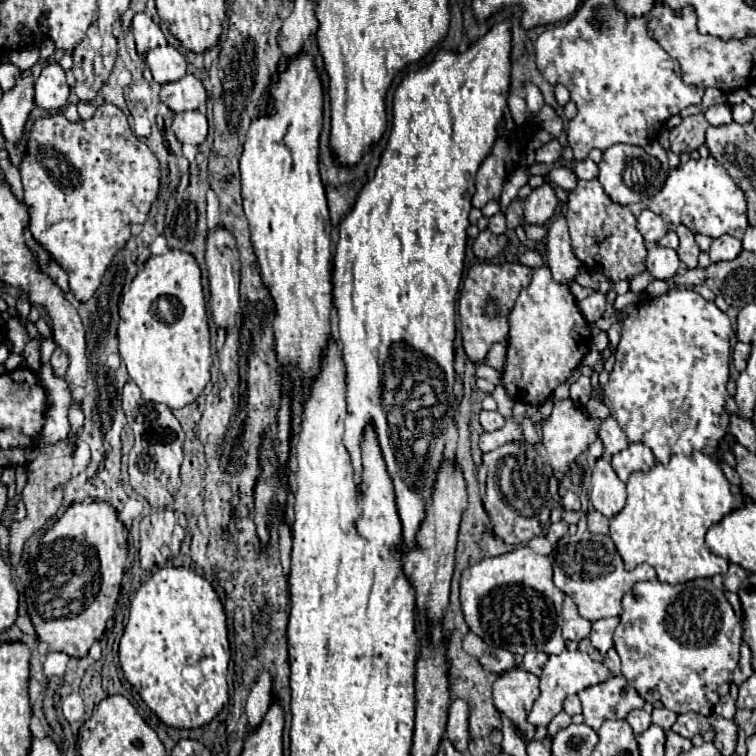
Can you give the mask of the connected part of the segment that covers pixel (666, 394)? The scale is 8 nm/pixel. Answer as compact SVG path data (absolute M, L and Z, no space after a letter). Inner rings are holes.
M691 288L671 290L665 296L645 300L623 322L621 340L617 344L617 360L609 382L605 384L605 406L619 422L629 442L643 442L651 448L661 464L669 464L673 454L691 454L699 450L707 456L715 454L719 442L729 432L729 414L725 412L729 360L731 360L731 320L715 302L705 300Z

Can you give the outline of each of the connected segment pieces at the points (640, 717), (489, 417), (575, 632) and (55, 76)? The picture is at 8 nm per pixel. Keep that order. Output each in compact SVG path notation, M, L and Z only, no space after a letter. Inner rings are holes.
M635 710L635 712L631 712L627 716L627 722L631 724L635 734L641 734L641 732L645 732L651 726L651 714L647 714L645 710Z
M481 412L479 414L479 422L481 426L483 426L483 430L487 430L487 432L493 432L493 430L497 430L497 428L503 428L503 424L505 424L505 418L499 414L499 412Z
M567 596L565 602L563 602L563 638L565 640L583 640L589 636L591 632L591 622L589 620L583 620L577 612L577 604Z
M49 60L35 82L35 102L37 106L51 110L65 106L67 96L69 96L69 84L65 80L65 70L57 60Z

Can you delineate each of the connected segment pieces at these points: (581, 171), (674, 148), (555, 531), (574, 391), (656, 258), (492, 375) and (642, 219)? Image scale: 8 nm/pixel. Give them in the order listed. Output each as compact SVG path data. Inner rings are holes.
M585 158L585 160L579 160L579 162L577 162L575 174L577 174L577 178L581 178L581 180L595 180L597 174L599 174L599 168L597 168L597 164L595 164L591 158Z
M703 114L683 118L679 126L675 126L669 134L669 148L673 154L689 154L703 146L705 142L705 132L709 124L705 122Z
M559 520L557 524L551 524L549 528L547 528L547 532L545 532L545 538L551 542L551 544L555 544L565 532L569 530L569 524L565 522L565 520Z
M581 375L580 378L570 386L570 398L581 405L585 405L591 398L591 379Z
M651 246L647 254L647 270L653 278L659 280L669 280L675 276L679 268L679 256L673 248L663 248L663 246Z
M481 364L476 368L476 376L478 378L484 378L491 382L496 383L496 385L501 384L502 374L495 370L494 368L487 366L485 364Z
M647 208L637 218L637 230L645 238L645 242L653 244L653 242L657 242L659 238L663 238L667 234L667 224Z

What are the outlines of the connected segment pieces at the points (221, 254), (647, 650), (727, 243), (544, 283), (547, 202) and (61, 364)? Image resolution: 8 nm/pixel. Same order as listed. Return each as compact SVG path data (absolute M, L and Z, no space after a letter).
M217 228L215 232L209 232L207 236L207 270L209 270L209 290L211 290L211 298L209 298L209 308L211 308L211 316L217 328L231 328L237 320L237 312L239 312L240 304L240 260L237 246L235 246L235 238L231 236L231 232L227 232L225 228Z
M699 578L677 586L649 580L637 582L623 596L621 606L623 612L615 630L615 650L621 658L621 672L627 678L627 684L633 686L645 702L661 700L677 714L699 712L709 716L719 698L729 694L731 674L737 668L743 638L743 624L735 616L723 590L717 590L709 578Z
M725 234L725 236L713 240L711 250L709 250L709 258L711 258L711 262L733 260L739 256L739 252L741 252L741 240Z
M547 266L535 268L531 284L519 294L509 314L509 346L503 370L503 386L509 396L523 404L539 406L581 364L591 346L587 320L581 316L569 286L557 284Z
M545 182L539 188L533 188L533 192L525 198L525 224L545 224L559 206L559 198L549 182Z
M59 346L55 348L55 352L51 356L51 366L53 366L53 370L55 370L57 376L63 376L67 372L67 368L69 368L69 356L67 356L67 352L63 348L59 348Z

